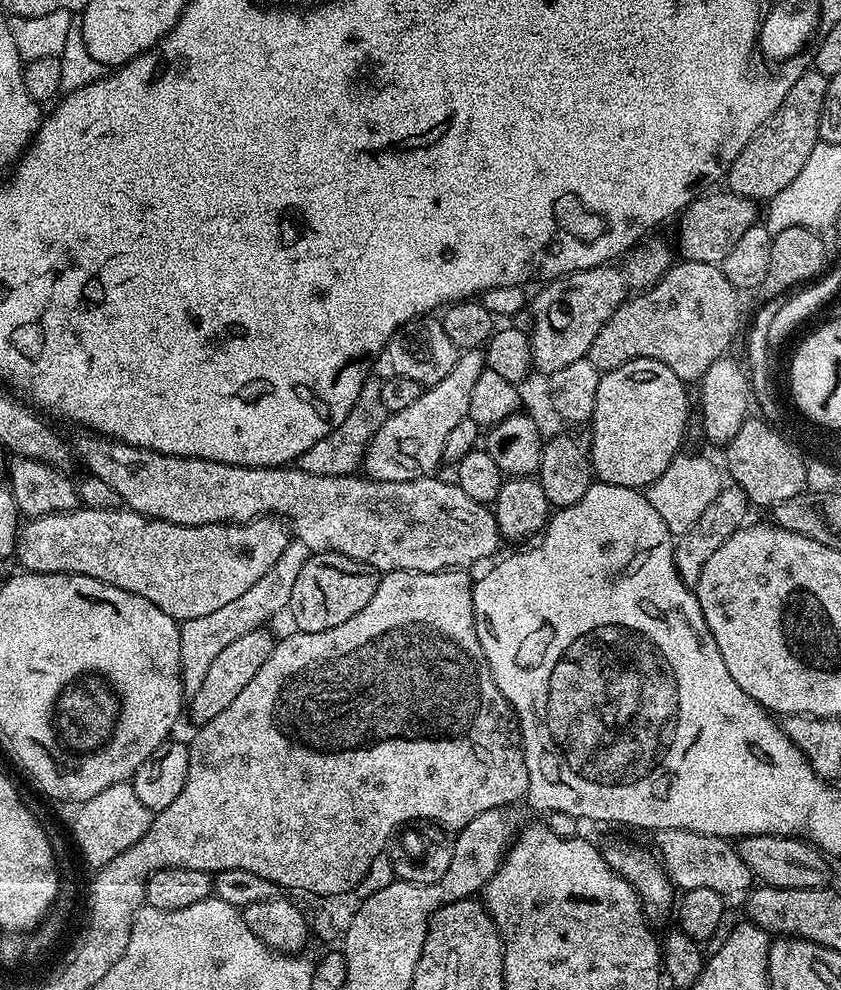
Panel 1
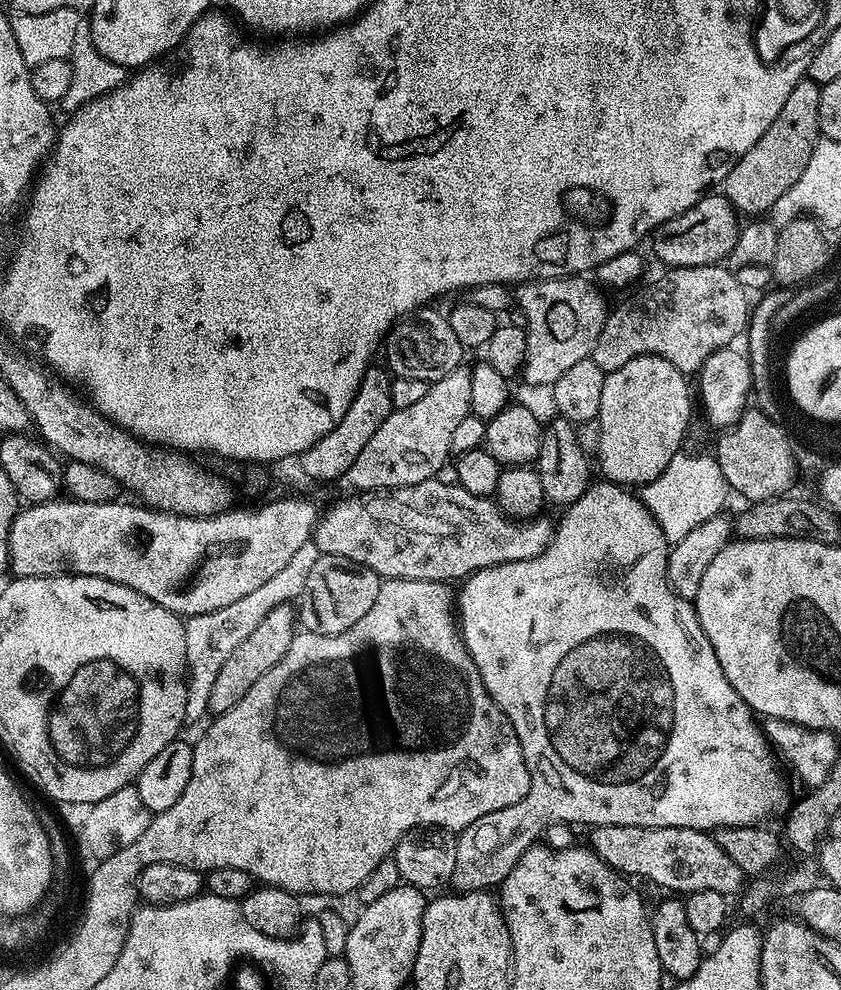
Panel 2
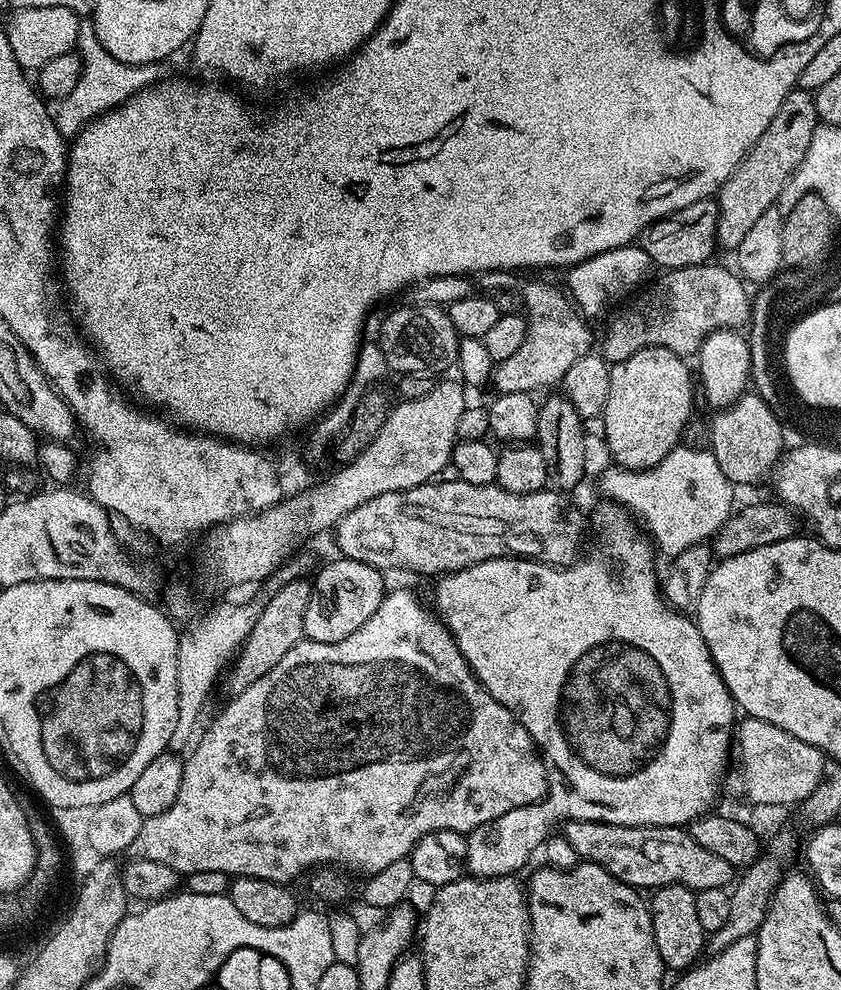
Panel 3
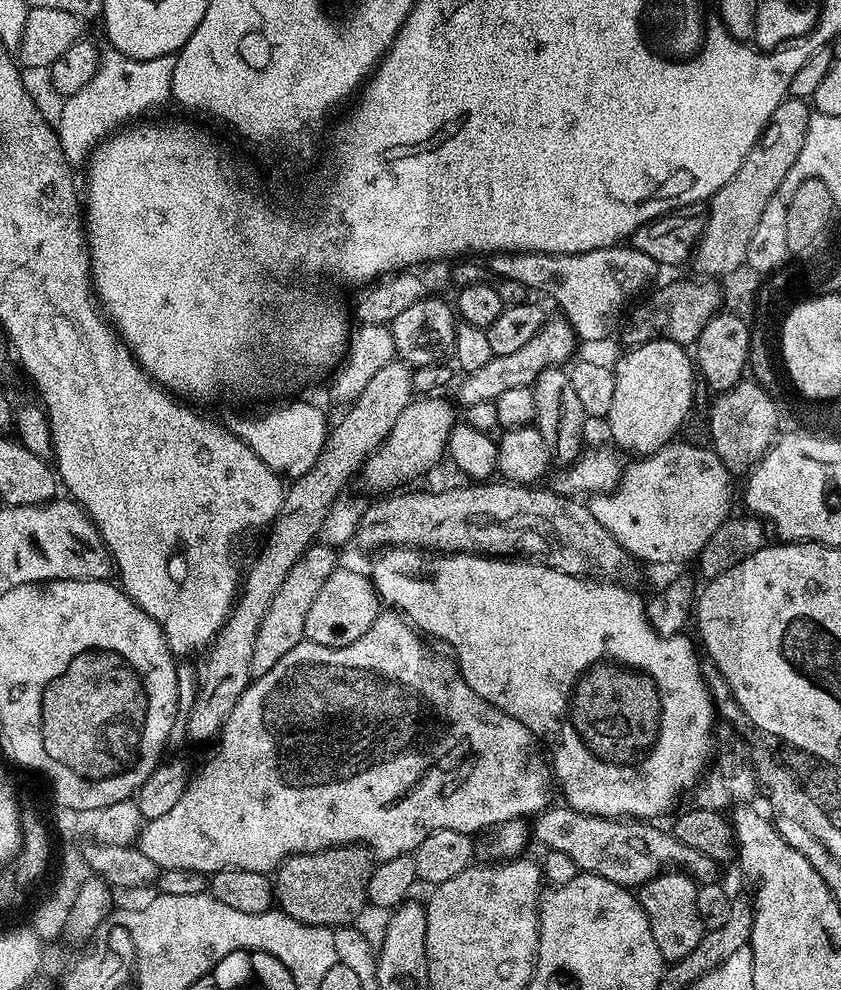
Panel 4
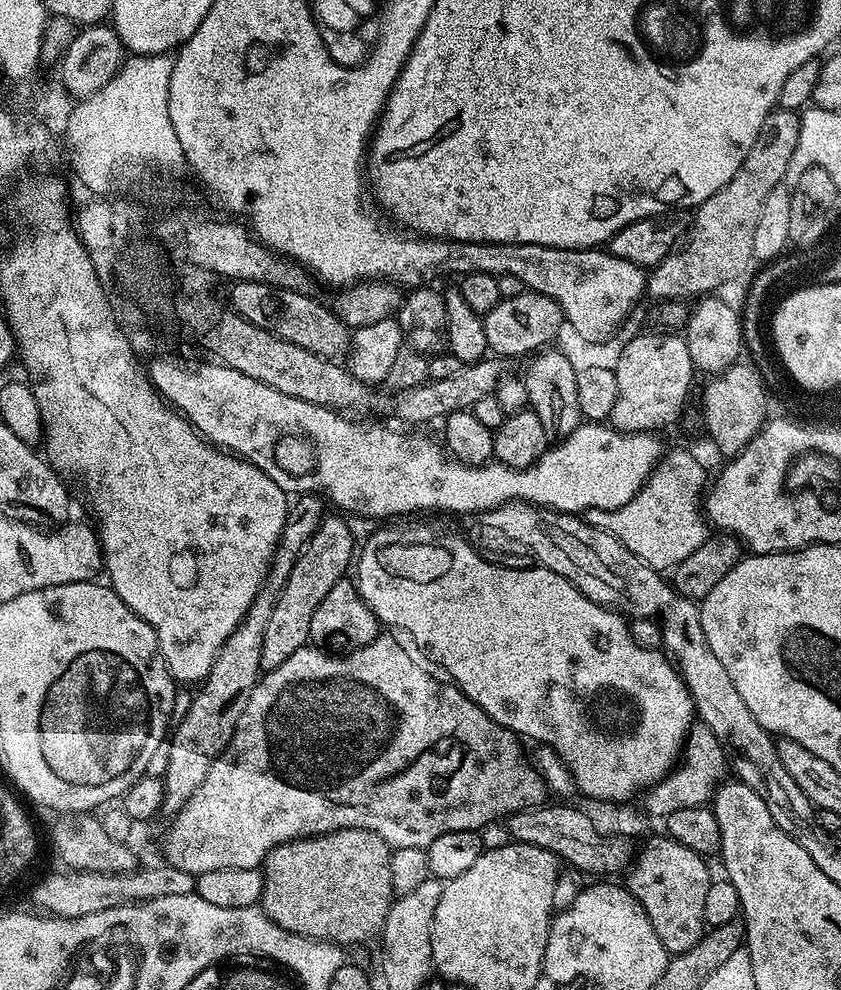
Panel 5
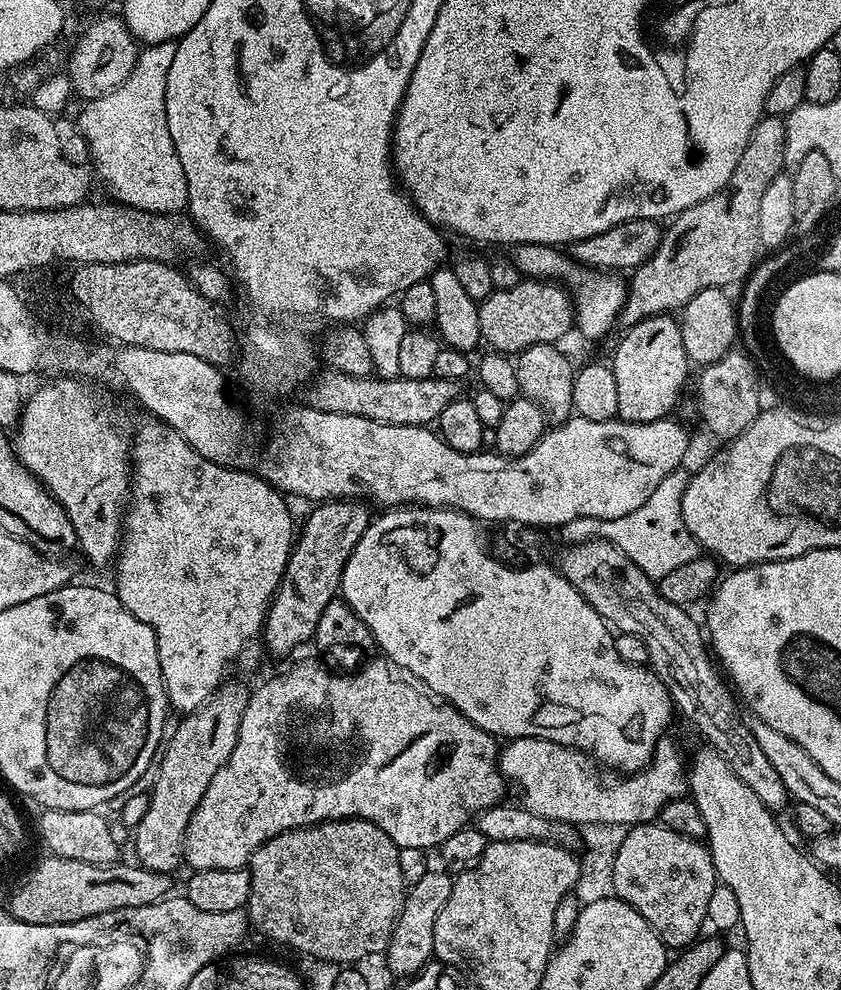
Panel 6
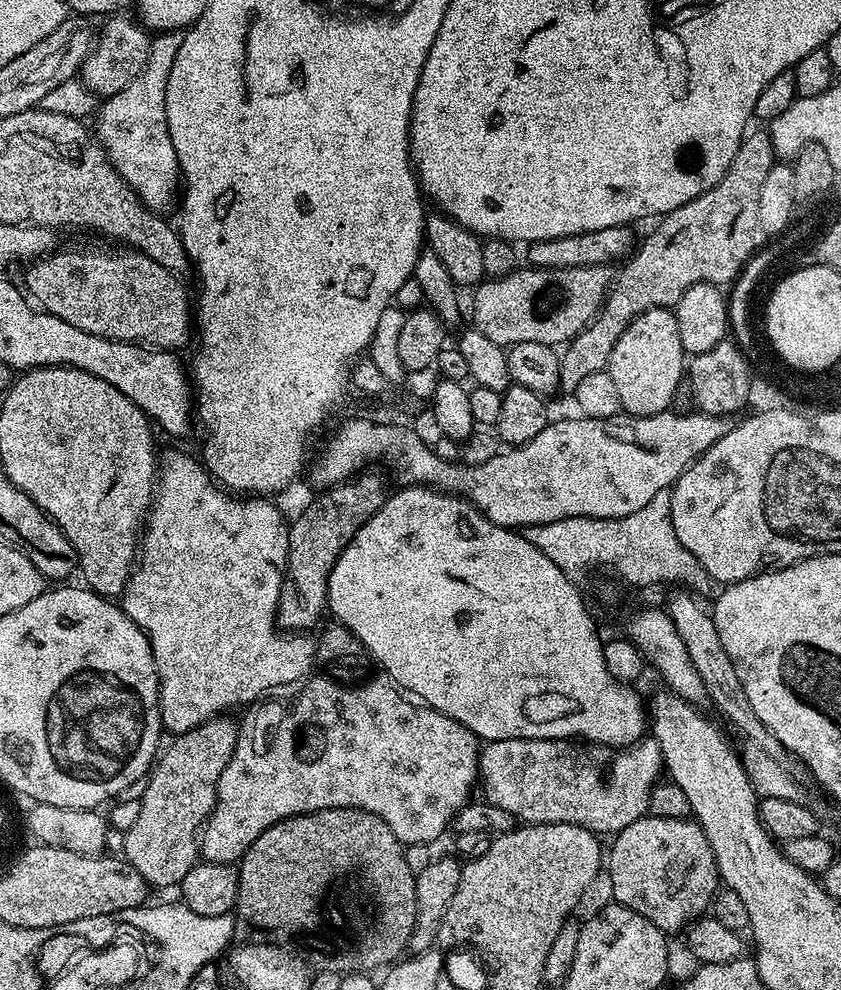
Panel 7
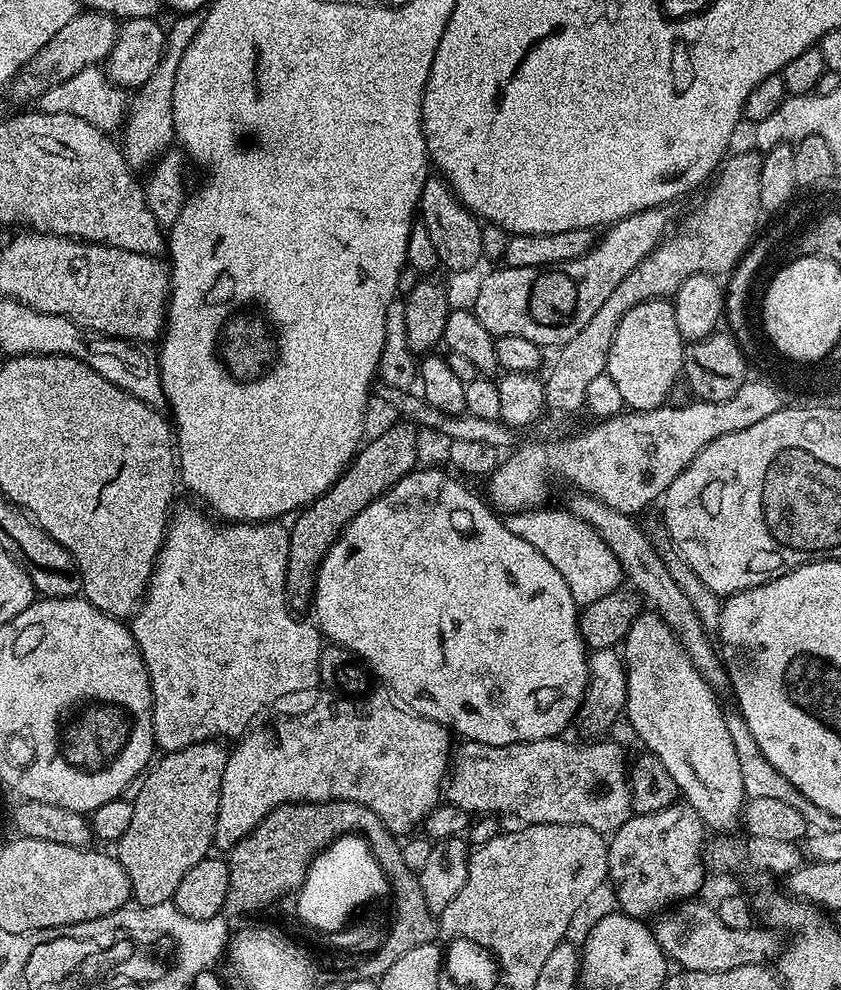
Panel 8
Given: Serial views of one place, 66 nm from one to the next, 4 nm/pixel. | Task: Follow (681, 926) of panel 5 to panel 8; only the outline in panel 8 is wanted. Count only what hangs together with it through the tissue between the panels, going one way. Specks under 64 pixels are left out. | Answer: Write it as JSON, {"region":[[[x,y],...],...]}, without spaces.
{"region":[[[674,802],[657,812],[631,815],[608,840],[608,880],[615,888],[619,911],[649,918],[677,902],[693,899],[706,875],[702,855],[705,841],[702,818],[687,802]]]}

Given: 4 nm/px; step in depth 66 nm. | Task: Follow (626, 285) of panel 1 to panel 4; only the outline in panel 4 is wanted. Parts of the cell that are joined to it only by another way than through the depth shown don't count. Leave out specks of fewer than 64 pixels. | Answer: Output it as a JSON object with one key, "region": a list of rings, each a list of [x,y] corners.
{"region":[[[559,314],[553,316],[553,320],[552,317],[545,319],[543,326],[534,334],[534,338],[530,338],[526,346],[514,350],[514,354],[493,356],[490,362],[486,362],[486,366],[463,373],[459,377],[460,385],[456,388],[456,396],[461,400],[461,405],[495,402],[498,394],[506,394],[506,390],[515,390],[517,386],[531,388],[542,370],[567,365],[573,359],[578,337],[563,316]]]}

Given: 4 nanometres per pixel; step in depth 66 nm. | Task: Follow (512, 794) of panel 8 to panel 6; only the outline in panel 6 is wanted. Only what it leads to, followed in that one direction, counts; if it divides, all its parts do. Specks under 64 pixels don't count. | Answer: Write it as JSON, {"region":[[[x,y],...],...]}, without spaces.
{"region":[[[517,736],[509,739],[508,744],[499,749],[498,763],[500,773],[509,785],[516,784],[520,791],[523,807],[528,808],[542,818],[565,821],[573,826],[588,823],[622,824],[632,827],[634,824],[653,823],[661,809],[670,801],[681,799],[687,793],[687,769],[682,762],[679,748],[668,736],[661,737],[655,744],[655,752],[647,767],[637,772],[627,773],[618,777],[610,772],[598,774],[599,765],[577,748],[566,747],[565,744],[550,742],[537,736]]]}

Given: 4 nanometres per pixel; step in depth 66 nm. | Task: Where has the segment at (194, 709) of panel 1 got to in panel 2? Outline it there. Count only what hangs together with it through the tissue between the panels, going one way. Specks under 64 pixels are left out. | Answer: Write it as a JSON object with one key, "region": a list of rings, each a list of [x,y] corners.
{"region":[[[285,602],[274,606],[262,618],[262,622],[258,622],[258,626],[254,626],[254,630],[250,630],[250,634],[246,634],[246,638],[242,638],[242,642],[238,642],[234,650],[230,650],[230,654],[222,662],[220,669],[214,674],[212,684],[208,687],[206,708],[212,711],[213,717],[222,715],[236,705],[244,697],[246,690],[250,690],[250,686],[254,686],[254,682],[258,682],[258,678],[262,678],[266,670],[270,670],[284,657],[294,635],[292,624],[294,628],[297,620],[297,609],[291,603]]]}

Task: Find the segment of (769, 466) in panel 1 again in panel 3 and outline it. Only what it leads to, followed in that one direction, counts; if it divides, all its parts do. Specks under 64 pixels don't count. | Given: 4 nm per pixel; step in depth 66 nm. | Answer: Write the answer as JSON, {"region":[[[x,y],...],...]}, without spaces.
{"region":[[[757,394],[740,396],[728,408],[721,408],[712,420],[712,444],[710,451],[718,458],[722,474],[733,486],[750,484],[756,486],[767,466],[779,460],[785,451],[783,436],[785,429],[780,428],[780,420],[772,413],[773,405]]]}

